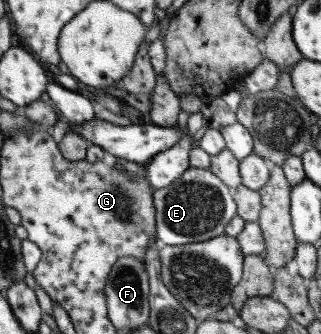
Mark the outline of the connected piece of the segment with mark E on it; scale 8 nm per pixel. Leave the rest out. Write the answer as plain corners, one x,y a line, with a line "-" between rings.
189,167
171,184
154,189
152,196
157,243
170,246
201,243
224,235
225,225
236,214
231,190
208,168

